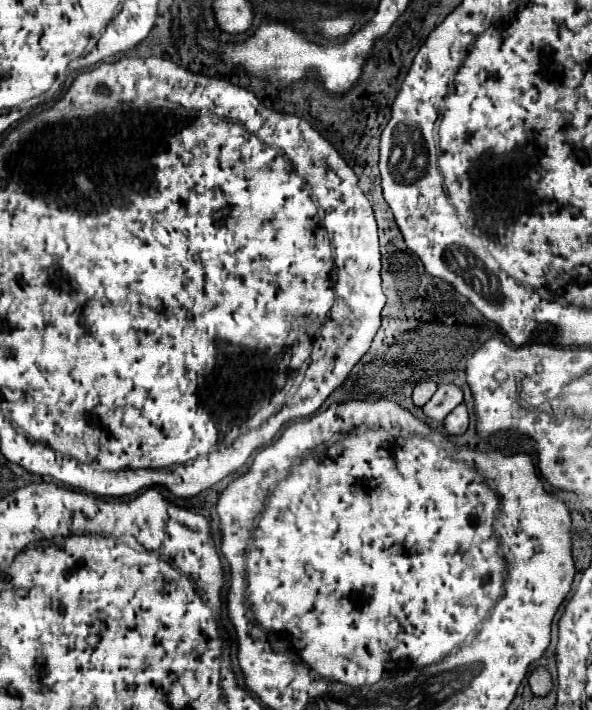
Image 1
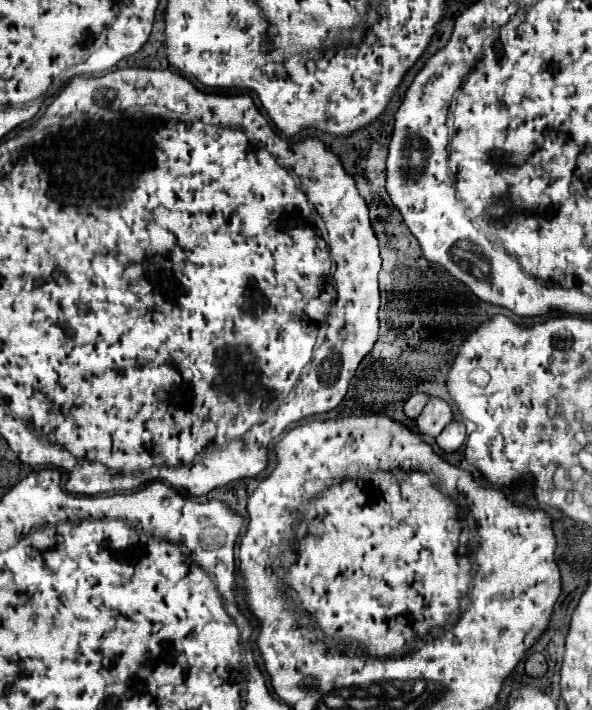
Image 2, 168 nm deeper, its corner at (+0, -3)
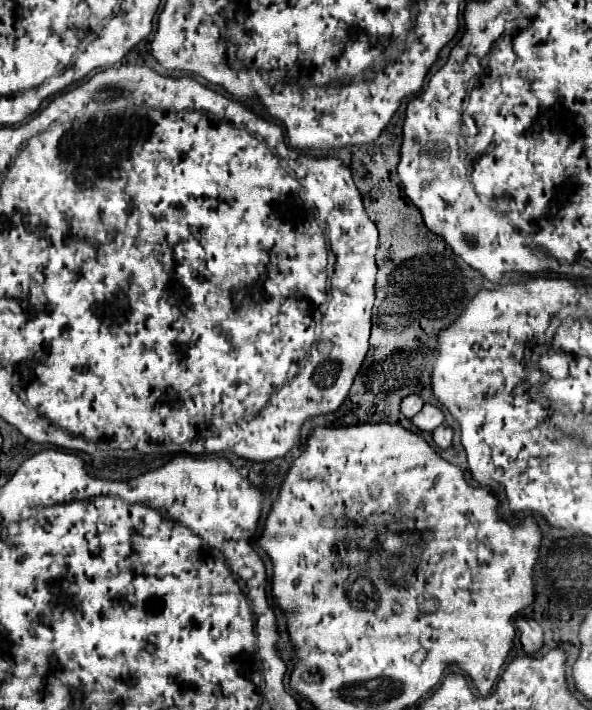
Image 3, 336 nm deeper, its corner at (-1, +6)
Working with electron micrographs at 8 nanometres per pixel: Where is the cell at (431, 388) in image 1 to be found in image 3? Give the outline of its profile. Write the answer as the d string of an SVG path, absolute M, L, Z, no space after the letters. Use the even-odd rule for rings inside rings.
M411 394L411 396L403 398L403 402L401 402L401 414L405 418L413 418L421 410L421 406L423 406L423 400L417 394Z

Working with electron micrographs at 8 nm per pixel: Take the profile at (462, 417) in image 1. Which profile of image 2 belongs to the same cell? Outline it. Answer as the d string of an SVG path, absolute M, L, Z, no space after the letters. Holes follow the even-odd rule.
M452 419L452 421L442 429L442 433L436 437L440 449L446 451L446 453L458 451L460 445L464 443L464 439L466 439L464 423L462 423L462 421L454 421L454 419Z

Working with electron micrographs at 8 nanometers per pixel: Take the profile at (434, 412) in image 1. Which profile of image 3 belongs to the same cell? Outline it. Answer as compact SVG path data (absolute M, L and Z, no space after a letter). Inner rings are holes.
M425 404L425 406L421 408L421 412L411 418L411 422L413 422L419 430L423 430L423 432L433 432L437 426L443 424L443 412L441 412L437 406Z

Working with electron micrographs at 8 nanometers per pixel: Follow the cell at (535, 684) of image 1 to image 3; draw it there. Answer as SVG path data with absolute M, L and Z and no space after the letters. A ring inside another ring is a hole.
M523 616L515 618L515 626L521 632L519 640L523 644L523 650L527 654L535 654L543 646L543 630L541 630L541 626L533 618L523 618Z

